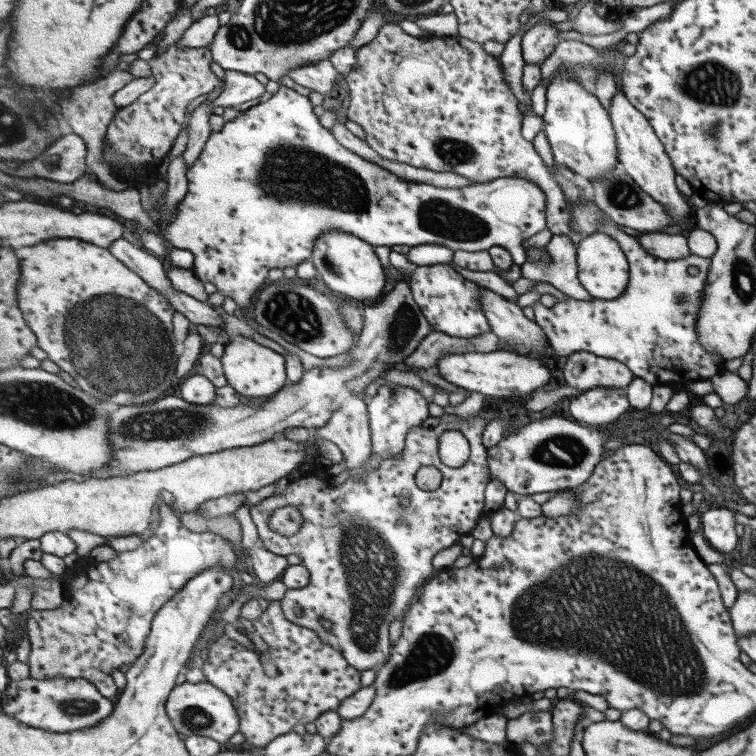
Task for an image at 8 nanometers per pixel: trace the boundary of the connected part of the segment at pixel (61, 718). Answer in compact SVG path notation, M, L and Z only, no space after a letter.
M29 676L24 680L10 681L1 706L7 715L17 717L21 723L46 731L65 733L97 726L101 720L113 715L116 699L103 696L96 684L84 678L37 680Z

